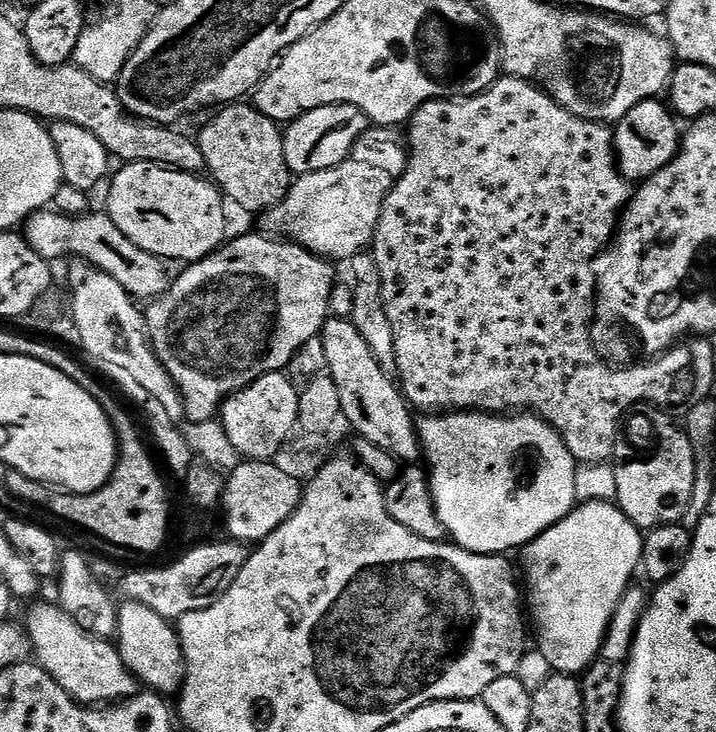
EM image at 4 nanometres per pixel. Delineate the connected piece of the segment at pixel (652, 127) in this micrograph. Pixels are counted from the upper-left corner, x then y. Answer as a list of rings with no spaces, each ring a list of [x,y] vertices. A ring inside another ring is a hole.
[[[660,98],[644,100],[634,106],[630,114],[615,121],[614,143],[620,173],[630,182],[643,182],[658,174],[658,170],[665,168],[680,149],[682,128],[679,126],[681,127],[671,107]]]

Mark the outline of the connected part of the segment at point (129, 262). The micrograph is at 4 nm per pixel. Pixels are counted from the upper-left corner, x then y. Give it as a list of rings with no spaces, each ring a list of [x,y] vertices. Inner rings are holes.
[[[41,210],[33,213],[26,221],[26,239],[28,245],[44,260],[57,262],[63,256],[89,260],[90,263],[110,274],[137,301],[151,302],[167,290],[170,283],[169,265],[159,256],[134,246],[118,226],[103,211],[89,211],[87,214],[63,216],[55,210]]]

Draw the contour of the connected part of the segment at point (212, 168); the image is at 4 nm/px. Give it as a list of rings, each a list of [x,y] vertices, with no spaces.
[[[248,102],[226,104],[217,112],[198,135],[207,175],[231,203],[233,200],[248,212],[263,213],[292,189],[294,173],[286,166],[281,125]]]

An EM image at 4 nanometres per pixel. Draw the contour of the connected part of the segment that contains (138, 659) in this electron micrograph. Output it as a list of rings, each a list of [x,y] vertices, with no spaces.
[[[133,600],[121,603],[119,610],[115,639],[129,672],[145,689],[161,694],[179,693],[184,687],[184,655],[175,627],[162,614],[150,610],[150,606],[142,606]]]

